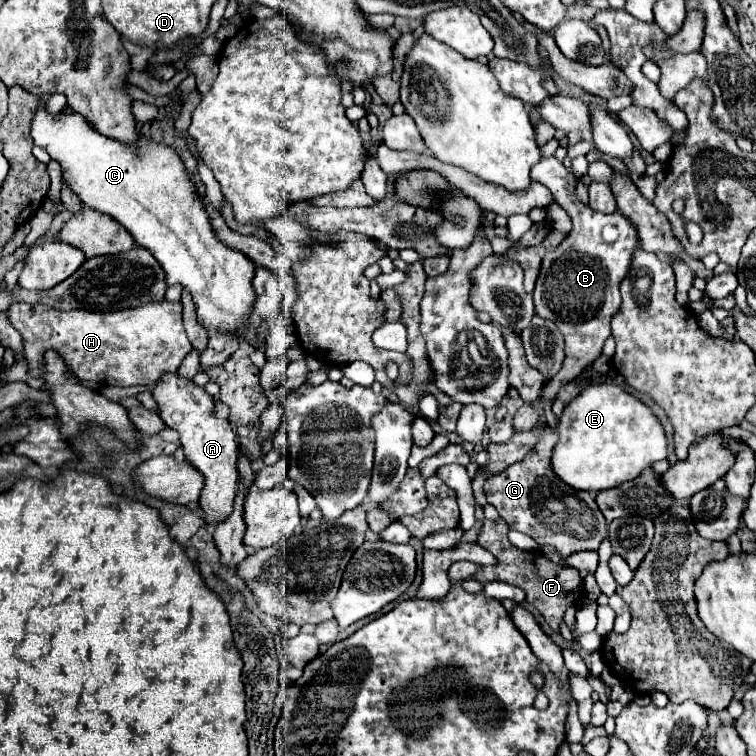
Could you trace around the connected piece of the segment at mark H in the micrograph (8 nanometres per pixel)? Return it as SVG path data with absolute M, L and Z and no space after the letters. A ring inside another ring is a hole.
M151 301L111 313L91 313L83 309L57 311L47 305L13 303L9 307L9 321L23 337L31 377L41 375L43 353L55 349L63 355L69 369L75 369L81 381L117 387L151 385L165 371L177 371L183 357L193 349L183 329L181 301Z

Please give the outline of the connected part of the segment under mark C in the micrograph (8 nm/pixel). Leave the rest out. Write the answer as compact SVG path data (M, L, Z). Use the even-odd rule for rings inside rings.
M41 107L37 109L37 115L33 119L33 141L61 163L69 187L81 197L87 207L93 207L117 219L133 235L137 245L149 249L155 255L155 259L167 273L169 285L181 283L185 289L191 291L197 305L199 323L205 329L239 333L239 327L251 313L251 305L255 301L255 291L251 287L255 265L243 253L227 249L225 243L219 243L213 237L213 229L195 193L195 187L187 179L179 155L171 147L153 143L145 137L139 139L139 145L127 147L93 131L81 115L49 115Z

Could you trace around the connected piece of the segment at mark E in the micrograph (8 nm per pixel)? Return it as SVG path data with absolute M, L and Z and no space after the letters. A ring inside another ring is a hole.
M613 383L585 387L571 403L567 403L563 415L559 417L557 431L559 441L553 451L553 467L555 473L575 489L587 489L595 493L611 489L635 479L637 475L641 475L643 469L651 467L655 461L667 459L667 437L659 417L641 399L633 397L623 387Z

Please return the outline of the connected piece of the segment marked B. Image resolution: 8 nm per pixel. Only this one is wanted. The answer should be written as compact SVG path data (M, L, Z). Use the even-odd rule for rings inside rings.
M585 155L573 159L571 169L567 169L555 157L541 159L531 169L531 179L549 187L555 201L569 213L573 229L559 247L555 247L543 257L541 273L537 277L533 291L535 313L539 313L543 319L555 321L565 337L565 363L561 371L543 385L541 401L537 405L525 403L515 413L513 423L517 431L527 431L535 427L535 423L543 417L543 403L547 403L547 399L553 401L563 385L579 377L601 355L603 343L611 337L611 319L621 307L619 285L631 269L635 251L641 249L635 225L621 211L615 211L611 215L595 213L589 207L583 207L579 201L575 201L577 182L586 174Z

